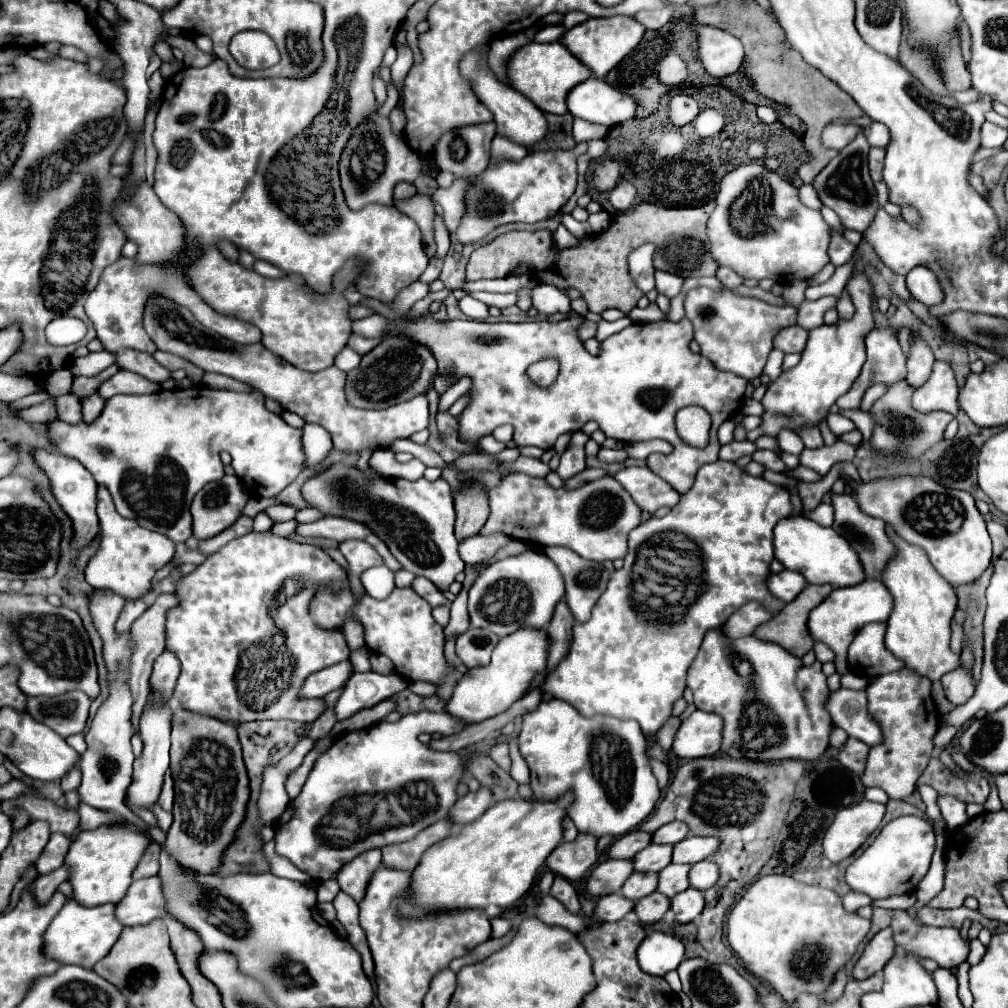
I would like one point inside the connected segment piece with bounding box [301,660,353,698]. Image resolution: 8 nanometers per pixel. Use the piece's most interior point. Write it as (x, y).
(319, 684)

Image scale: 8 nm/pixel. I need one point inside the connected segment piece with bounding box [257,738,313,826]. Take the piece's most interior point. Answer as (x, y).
(274, 798)

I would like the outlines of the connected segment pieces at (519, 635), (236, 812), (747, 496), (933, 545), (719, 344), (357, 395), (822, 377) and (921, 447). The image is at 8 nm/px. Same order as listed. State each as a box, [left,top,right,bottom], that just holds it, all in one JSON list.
[[445,628,549,726],[167,708,249,872],[543,460,791,734],[853,476,991,586],[685,286,797,380],[345,336,437,410],[747,272,875,442],[871,380,953,460]]

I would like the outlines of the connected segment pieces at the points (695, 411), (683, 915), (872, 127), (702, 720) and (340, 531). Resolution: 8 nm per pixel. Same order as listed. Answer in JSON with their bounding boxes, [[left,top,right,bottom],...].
[[675,406,711,448],[671,888,705,924],[865,122,889,148],[671,710,723,758],[297,516,399,570]]

